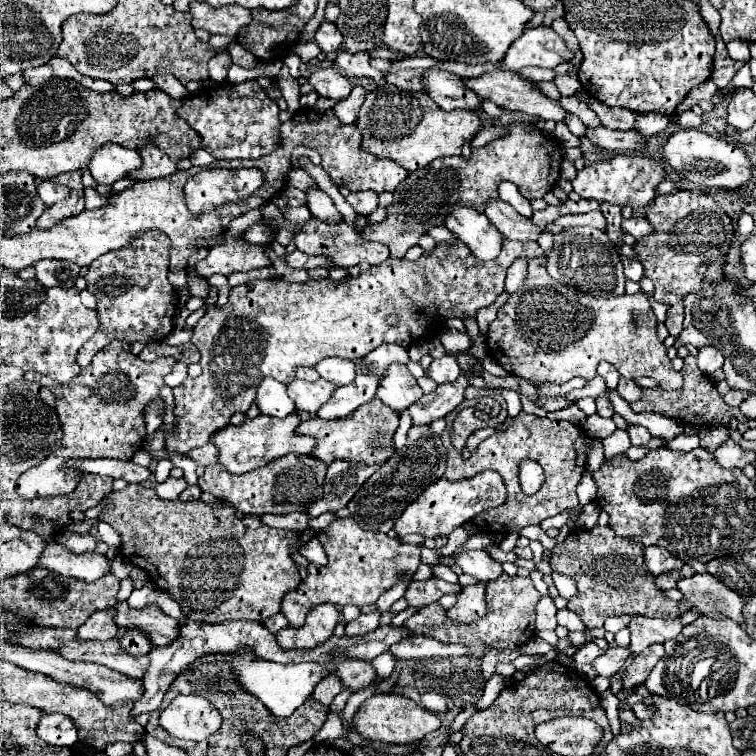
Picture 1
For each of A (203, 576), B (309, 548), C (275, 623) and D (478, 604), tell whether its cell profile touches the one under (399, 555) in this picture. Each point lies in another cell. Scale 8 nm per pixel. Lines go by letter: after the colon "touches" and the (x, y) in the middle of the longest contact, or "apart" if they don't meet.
A: touches (286, 593)
B: touches (325, 553)
C: touches (285, 617)
D: apart

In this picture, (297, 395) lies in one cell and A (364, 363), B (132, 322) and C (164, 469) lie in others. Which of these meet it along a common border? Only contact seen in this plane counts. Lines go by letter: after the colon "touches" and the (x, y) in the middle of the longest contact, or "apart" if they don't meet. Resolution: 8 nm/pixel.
A: touches (327, 400)
B: apart
C: apart

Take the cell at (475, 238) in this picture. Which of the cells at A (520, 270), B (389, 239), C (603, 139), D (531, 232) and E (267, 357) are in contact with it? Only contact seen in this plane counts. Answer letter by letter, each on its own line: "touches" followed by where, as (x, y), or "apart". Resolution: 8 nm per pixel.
A: apart
B: touches (467, 206)
C: apart
D: touches (493, 224)
E: touches (477, 255)

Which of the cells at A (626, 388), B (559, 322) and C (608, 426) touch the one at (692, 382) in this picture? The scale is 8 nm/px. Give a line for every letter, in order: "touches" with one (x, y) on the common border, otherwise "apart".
A: touches (639, 398)
B: touches (674, 389)
C: apart

